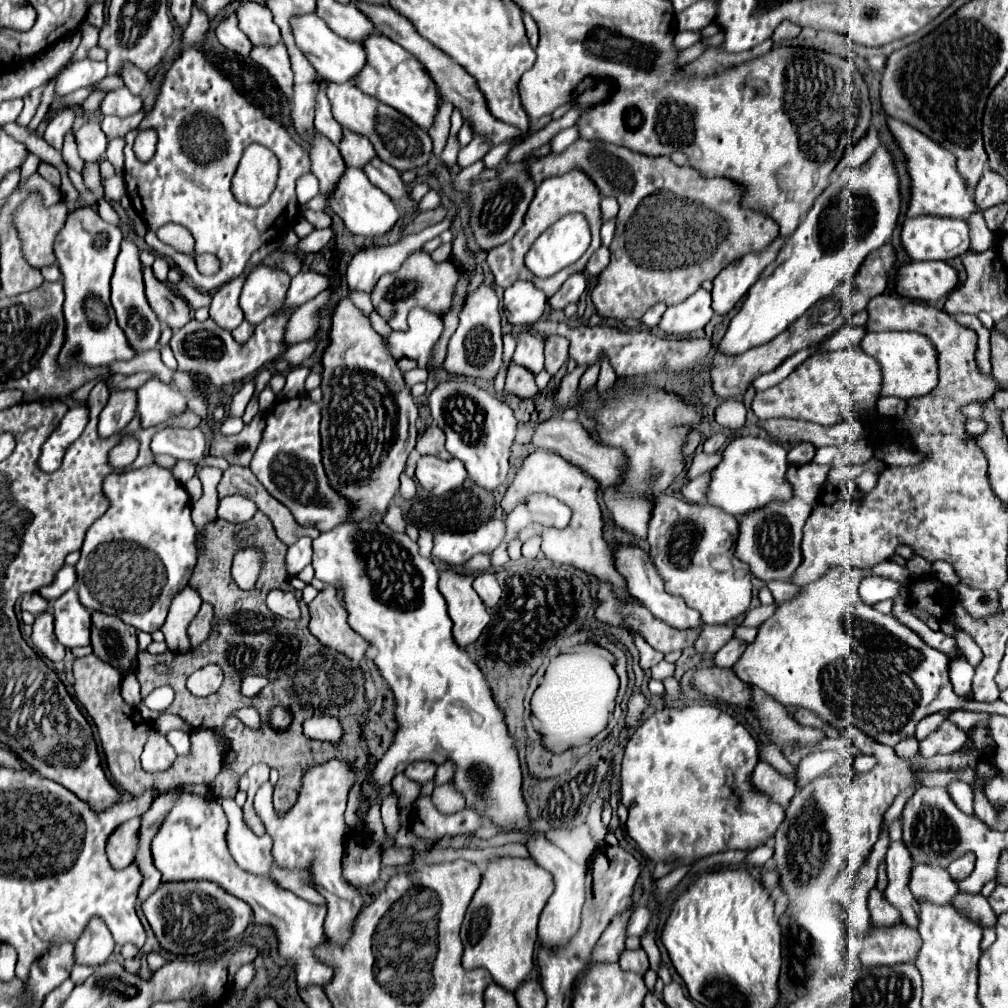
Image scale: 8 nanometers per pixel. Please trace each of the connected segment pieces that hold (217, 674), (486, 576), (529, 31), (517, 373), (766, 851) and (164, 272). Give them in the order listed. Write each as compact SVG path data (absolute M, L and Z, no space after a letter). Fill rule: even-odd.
M208 664L208 666L196 670L196 672L188 678L186 688L188 688L194 696L210 696L210 694L214 694L214 692L220 688L222 678L224 678L222 670L220 670L216 664Z
M484 572L484 574L478 574L474 578L474 590L476 594L480 596L480 600L486 604L486 608L492 608L498 604L500 596L502 596L502 588L500 584L496 582L496 576L490 574L490 572Z
M524 14L524 26L526 26L526 36L528 36L528 40L530 40L530 46L532 48L536 48L536 44L538 44L538 26L536 26L536 22L532 20L532 16L528 16L528 14Z
M510 364L508 376L506 376L506 392L526 400L526 398L532 398L538 392L538 388L536 388L534 376L526 368L518 364Z
M760 846L760 848L756 848L754 852L748 854L746 862L756 864L756 866L764 866L770 858L772 858L772 846Z
M156 256L156 262L154 262L152 270L154 270L154 274L156 274L156 278L158 278L160 282L166 282L166 276L168 276L170 264L166 262L166 258L162 258L162 256Z

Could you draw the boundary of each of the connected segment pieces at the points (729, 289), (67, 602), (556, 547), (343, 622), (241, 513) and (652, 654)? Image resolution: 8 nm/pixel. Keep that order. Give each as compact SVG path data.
M778 236L764 252L748 254L728 264L714 278L712 310L720 316L728 314L738 304L738 300L748 292L748 288L758 280L760 272L770 264L770 256L776 256L782 246L784 246L784 240L780 240Z
M70 588L54 604L56 638L66 648L78 648L90 644L90 612L80 604L76 588Z
M536 450L522 462L520 470L516 472L514 482L508 486L508 490L500 502L504 516L508 516L512 512L512 508L516 508L516 504L520 504L520 500L524 500L524 496L530 496L536 492L556 496L562 504L568 504L568 508L572 508L572 520L562 530L560 528L544 528L544 524L528 524L528 528L522 528L518 532L518 540L524 544L528 538L540 536L542 538L542 552L552 562L572 564L574 568L598 578L600 582L610 584L614 598L618 598L620 602L632 600L624 576L616 570L612 548L602 538L602 518L600 518L600 506L596 500L596 492L598 492L596 480L592 480L580 468L568 464L562 456L548 452L548 450Z
M326 584L308 604L308 608L310 632L320 640L320 644L348 656L354 664L358 664L364 658L368 642L350 628L344 606L338 602L336 588Z
M240 494L222 498L220 506L218 506L218 518L232 522L232 524L244 524L256 512L258 512L256 504L252 504L252 500L248 500L246 496L240 496Z
M632 630L632 636L634 636L634 644L636 644L638 652L640 652L640 668L642 668L642 670L650 670L652 666L656 666L658 662L664 660L664 654L652 650L650 644L648 644L640 634L636 634L636 632Z

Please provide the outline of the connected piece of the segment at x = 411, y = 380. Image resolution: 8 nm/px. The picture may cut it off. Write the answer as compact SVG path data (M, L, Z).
M414 368L414 370L408 370L404 376L406 376L406 384L408 384L408 386L414 386L416 382L426 382L428 372L426 372L424 368L422 368L422 370L420 370L420 368Z

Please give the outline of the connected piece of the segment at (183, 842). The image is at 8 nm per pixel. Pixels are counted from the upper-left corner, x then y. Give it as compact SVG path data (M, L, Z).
M178 788L172 810L164 816L158 834L152 840L152 854L156 868L162 872L162 880L210 880L222 886L226 892L238 896L254 910L254 921L260 925L274 926L278 934L278 948L286 960L296 962L296 980L300 986L316 984L324 986L332 978L332 968L318 962L312 956L312 948L324 940L324 916L326 908L310 904L290 890L280 888L272 878L260 878L244 872L232 860L224 832L228 828L220 802L200 798L196 792Z

